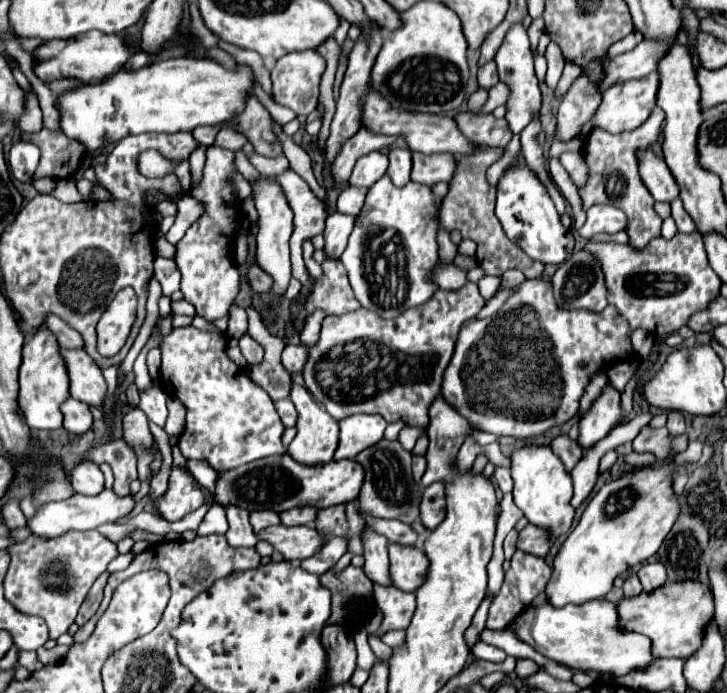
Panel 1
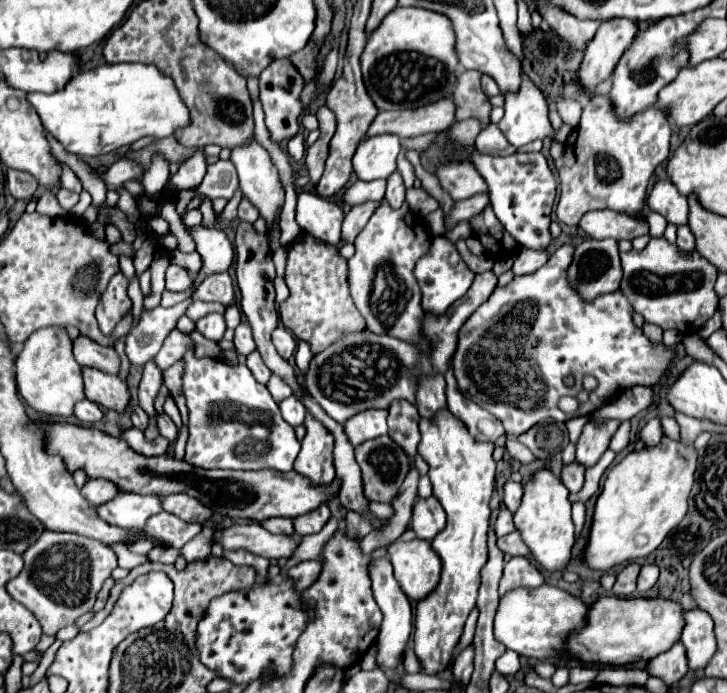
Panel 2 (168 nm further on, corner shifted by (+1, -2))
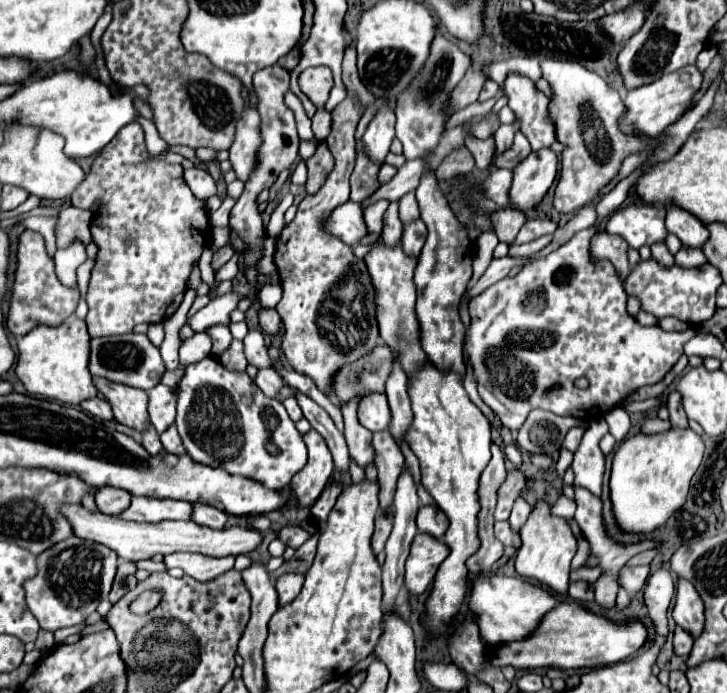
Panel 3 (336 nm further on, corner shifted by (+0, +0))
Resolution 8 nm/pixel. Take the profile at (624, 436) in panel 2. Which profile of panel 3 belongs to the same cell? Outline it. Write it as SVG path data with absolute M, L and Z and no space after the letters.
M614 408L604 416L610 434L616 438L616 442L622 442L630 430L630 416L622 408Z

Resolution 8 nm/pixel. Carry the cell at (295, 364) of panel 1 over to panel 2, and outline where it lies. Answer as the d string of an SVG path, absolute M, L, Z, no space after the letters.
M279 326L273 332L273 344L275 344L279 356L283 356L283 360L289 360L295 354L295 348L297 348L297 342L295 342L293 334L283 326Z

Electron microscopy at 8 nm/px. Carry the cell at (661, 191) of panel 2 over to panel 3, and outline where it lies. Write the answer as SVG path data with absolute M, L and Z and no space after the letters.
M676 206L672 210L668 208L666 228L668 232L676 234L684 246L702 248L708 240L706 226L698 218L694 218L690 212L684 212L682 208L676 208Z

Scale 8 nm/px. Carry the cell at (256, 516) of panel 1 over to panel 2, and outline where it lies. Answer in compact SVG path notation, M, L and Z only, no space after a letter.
M271 518L271 520L263 520L259 524L273 534L293 534L291 518Z

